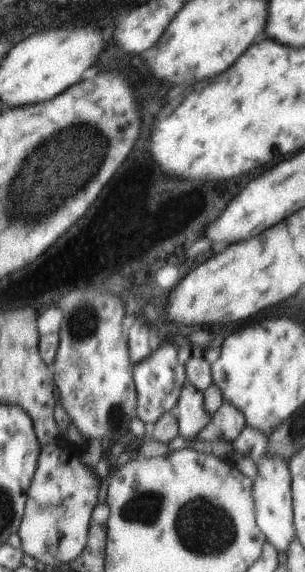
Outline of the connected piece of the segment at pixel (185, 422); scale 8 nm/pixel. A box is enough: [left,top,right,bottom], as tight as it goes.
[174,380,211,440]

